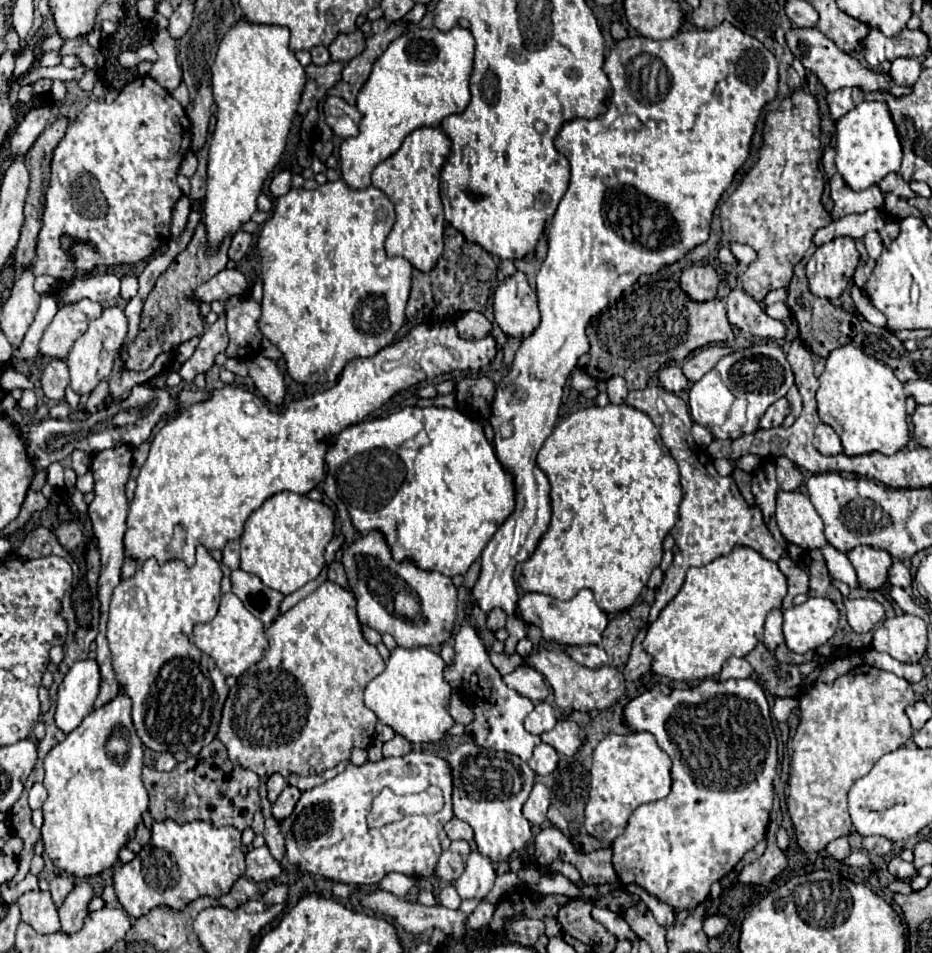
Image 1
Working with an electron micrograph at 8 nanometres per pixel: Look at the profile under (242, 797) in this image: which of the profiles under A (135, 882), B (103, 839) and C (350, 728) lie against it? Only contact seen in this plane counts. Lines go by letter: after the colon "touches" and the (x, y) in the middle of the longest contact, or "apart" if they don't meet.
A: touches (199, 819)
B: touches (145, 787)
C: touches (234, 761)

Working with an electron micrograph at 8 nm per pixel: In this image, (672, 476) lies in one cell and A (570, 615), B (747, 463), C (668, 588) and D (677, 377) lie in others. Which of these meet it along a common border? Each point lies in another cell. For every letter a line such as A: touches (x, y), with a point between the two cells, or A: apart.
A: touches (572, 597)
B: apart
C: touches (679, 474)
D: apart

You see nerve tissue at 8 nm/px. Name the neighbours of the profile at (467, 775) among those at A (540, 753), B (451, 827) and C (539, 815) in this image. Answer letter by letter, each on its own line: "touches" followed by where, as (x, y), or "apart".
A: touches (532, 769)
B: touches (468, 824)
C: touches (525, 802)

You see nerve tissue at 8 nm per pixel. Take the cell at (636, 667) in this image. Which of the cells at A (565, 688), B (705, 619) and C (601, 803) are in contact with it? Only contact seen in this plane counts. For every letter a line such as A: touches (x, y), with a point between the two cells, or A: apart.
A: touches (624, 678)
B: touches (645, 652)
C: apart

